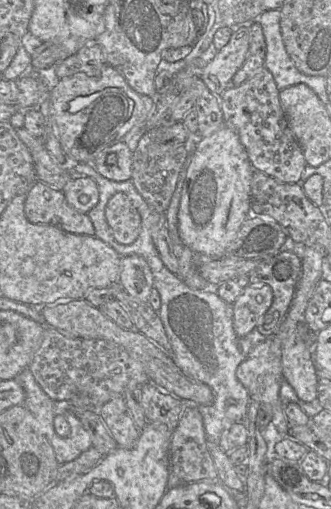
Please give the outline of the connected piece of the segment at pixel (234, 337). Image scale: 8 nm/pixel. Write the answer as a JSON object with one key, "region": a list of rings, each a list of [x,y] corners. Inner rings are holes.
{"region":[[[71,163],[72,173],[85,175],[94,179],[98,185],[99,201],[87,215],[90,217],[95,236],[119,255],[139,255],[143,257],[153,274],[154,288],[161,297],[160,318],[173,349],[173,360],[176,365],[194,379],[208,385],[214,394],[211,405],[199,405],[191,400],[185,401],[186,407],[197,407],[203,417],[207,440],[219,442],[223,430],[234,422],[244,423],[247,416],[249,393],[236,376],[238,365],[247,357],[252,347],[268,337],[253,329],[246,336],[240,337],[233,327],[233,304],[222,300],[216,292],[206,292],[189,287],[178,275],[172,273],[163,263],[154,245],[151,229],[160,221],[160,213],[152,209],[135,188],[131,180],[113,181],[100,175],[92,163]],[[117,192],[128,196],[141,216],[141,231],[138,238],[129,245],[118,243],[105,217],[105,207],[109,199]]]}

